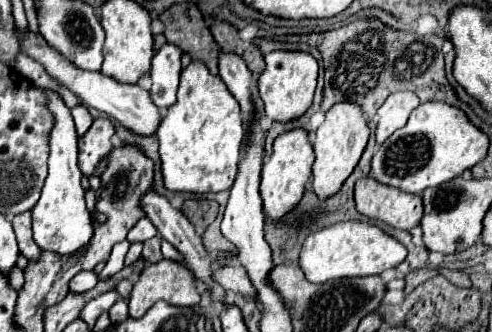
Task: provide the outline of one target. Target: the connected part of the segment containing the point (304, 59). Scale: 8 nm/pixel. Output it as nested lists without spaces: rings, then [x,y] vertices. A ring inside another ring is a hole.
[[[273,50],[265,56],[265,70],[259,76],[259,96],[265,106],[265,114],[277,122],[289,122],[299,118],[313,102],[317,86],[317,60],[309,52],[287,52]]]

